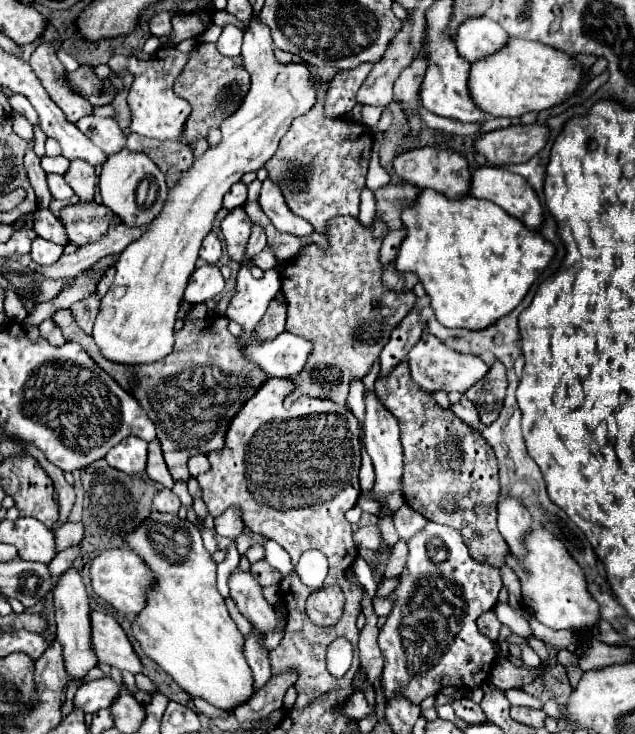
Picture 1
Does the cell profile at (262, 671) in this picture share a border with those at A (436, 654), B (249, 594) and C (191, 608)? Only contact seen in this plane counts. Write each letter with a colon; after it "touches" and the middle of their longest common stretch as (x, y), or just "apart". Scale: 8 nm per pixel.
A: apart
B: touches (258, 631)
C: touches (248, 666)

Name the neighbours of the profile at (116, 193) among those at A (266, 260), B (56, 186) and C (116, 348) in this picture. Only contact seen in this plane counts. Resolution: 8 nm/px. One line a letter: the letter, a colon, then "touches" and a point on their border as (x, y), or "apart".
A: apart
B: apart
C: touches (162, 206)

